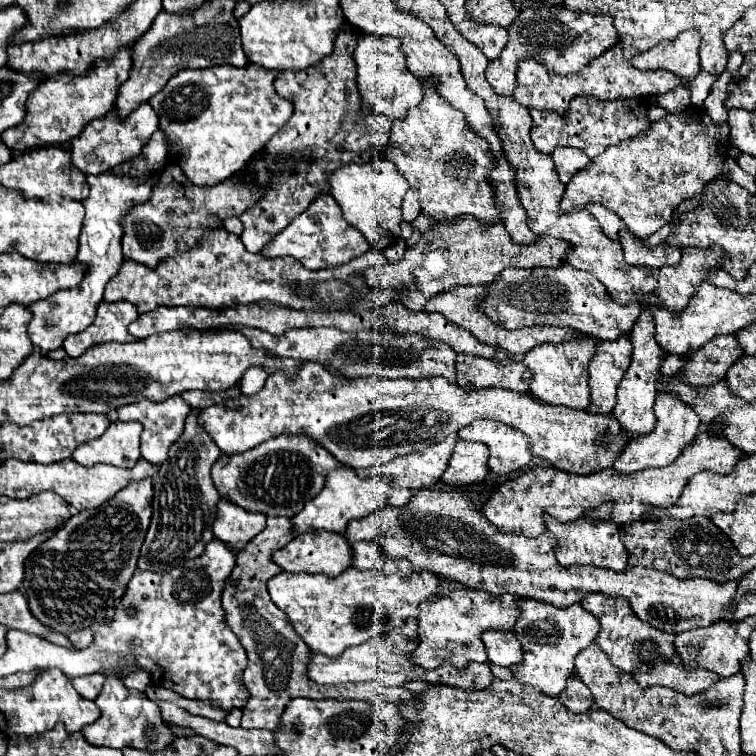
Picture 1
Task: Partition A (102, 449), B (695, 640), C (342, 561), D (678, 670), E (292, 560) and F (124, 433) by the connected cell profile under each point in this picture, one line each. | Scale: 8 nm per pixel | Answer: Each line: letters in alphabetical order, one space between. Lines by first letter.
A F
B
C E
D

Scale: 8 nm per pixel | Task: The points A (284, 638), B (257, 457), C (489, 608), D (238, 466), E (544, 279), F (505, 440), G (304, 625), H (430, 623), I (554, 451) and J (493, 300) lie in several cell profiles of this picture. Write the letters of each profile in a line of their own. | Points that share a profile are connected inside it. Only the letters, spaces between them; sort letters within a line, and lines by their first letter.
A
B D
C H
E J
F
G
I

